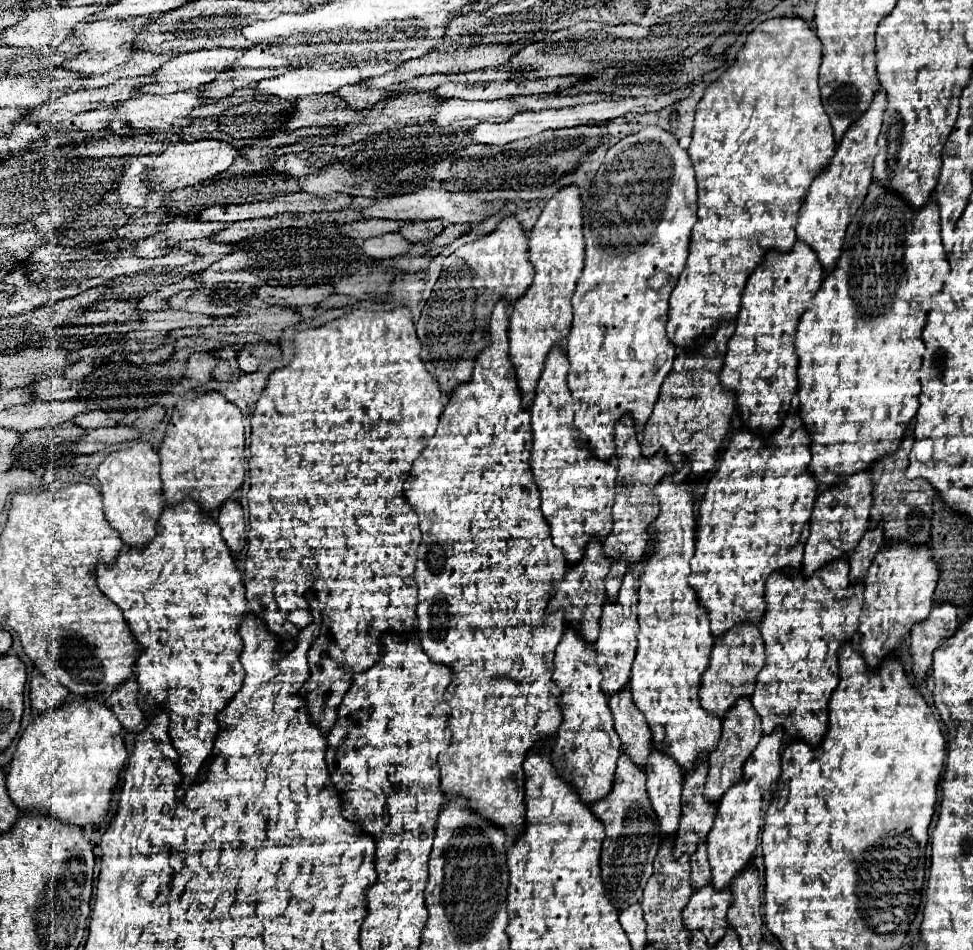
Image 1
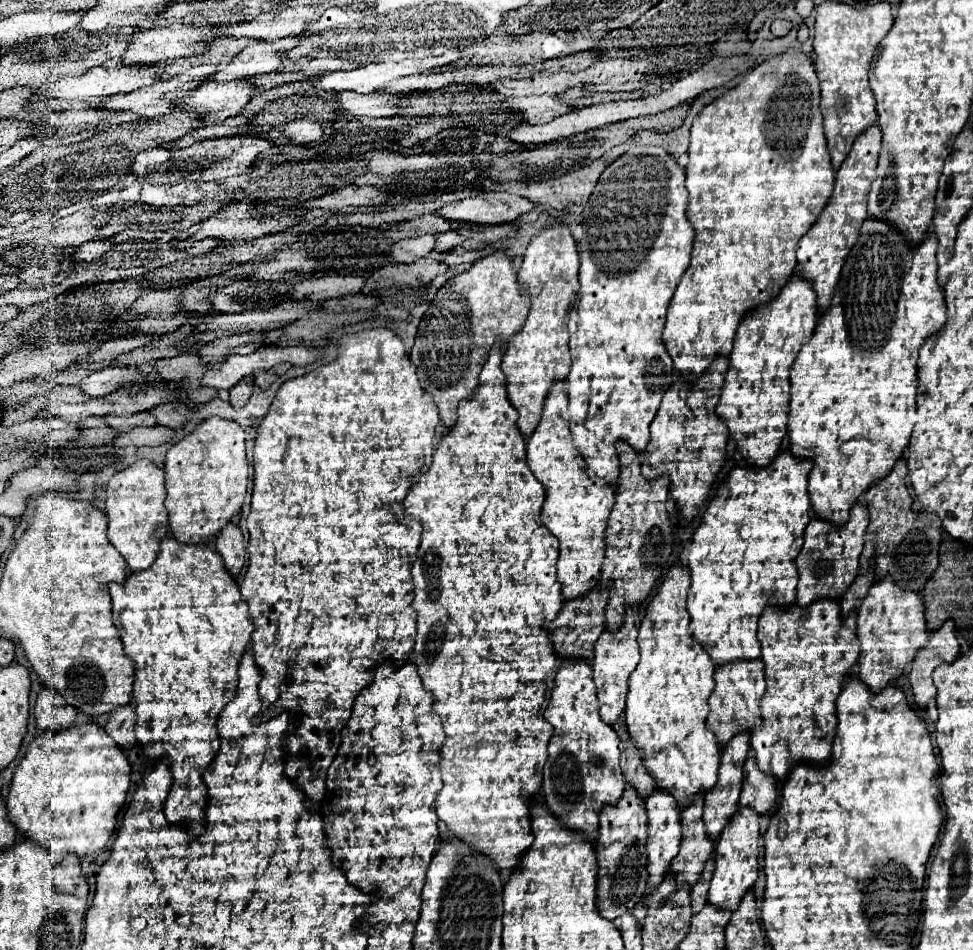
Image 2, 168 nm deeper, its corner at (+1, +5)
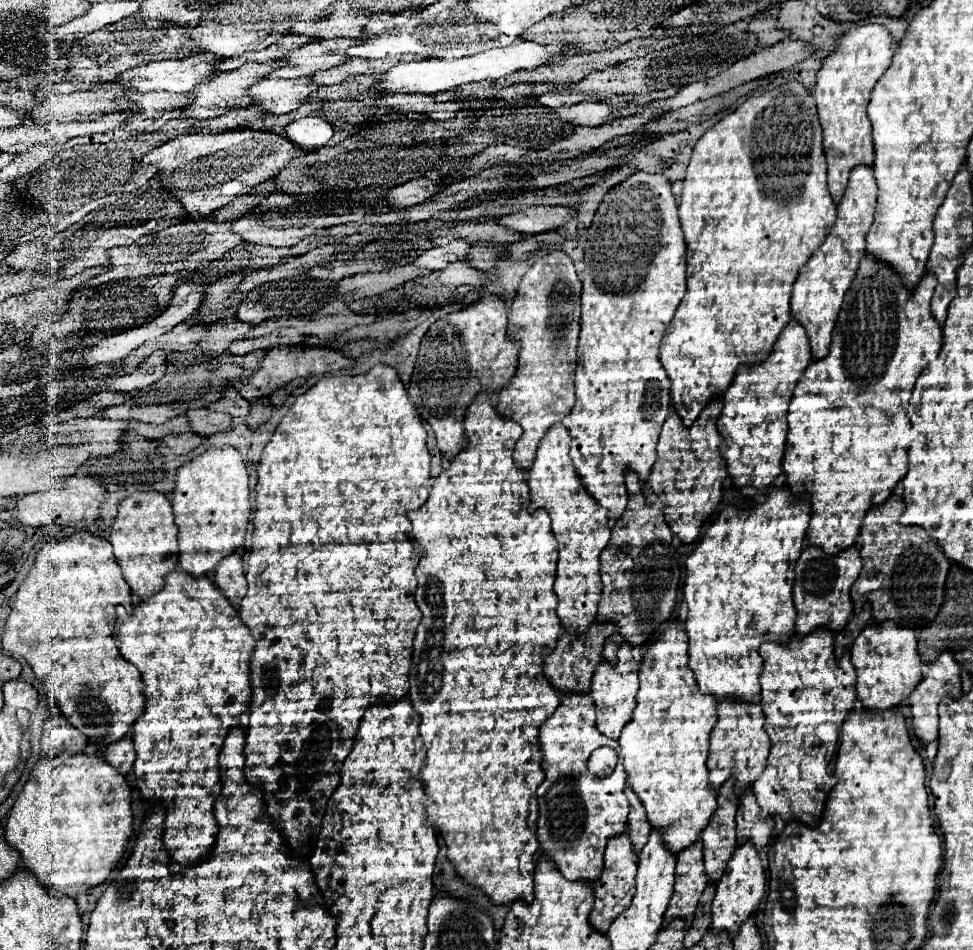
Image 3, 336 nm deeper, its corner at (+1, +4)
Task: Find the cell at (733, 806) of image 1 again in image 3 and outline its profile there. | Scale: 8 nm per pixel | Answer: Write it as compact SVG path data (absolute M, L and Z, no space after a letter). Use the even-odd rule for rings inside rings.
M747 840L741 846L735 848L735 852L731 854L729 862L727 862L727 870L723 872L723 878L717 884L717 892L715 892L715 900L711 904L711 930L713 932L721 932L727 930L729 934L735 934L741 926L741 922L745 922L759 906L761 898L765 896L767 890L767 878L765 878L765 870L761 866L761 858L755 850L755 846Z

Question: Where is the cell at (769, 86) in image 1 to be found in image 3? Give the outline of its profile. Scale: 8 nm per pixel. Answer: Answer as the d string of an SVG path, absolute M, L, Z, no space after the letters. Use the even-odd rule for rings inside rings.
M795 74L785 76L783 84L785 84L783 88L771 88L771 90L759 92L755 96L749 96L737 110L729 112L715 126L711 126L695 142L691 162L687 166L687 176L683 182L683 194L681 194L681 202L679 202L679 220L681 220L681 228L683 228L685 242L687 242L687 294L681 300L673 322L661 340L661 352L659 352L659 360L661 360L667 376L671 378L671 398L673 398L675 410L683 418L685 426L693 424L693 420L699 416L699 412L711 398L721 396L729 388L739 364L761 362L771 352L781 328L791 318L791 310L789 310L791 284L797 278L799 268L809 260L813 250L819 248L819 244L823 242L823 238L827 236L829 228L835 222L837 206L827 190L827 162L825 162L821 124L817 118L817 106L815 106L813 94L795 78Z

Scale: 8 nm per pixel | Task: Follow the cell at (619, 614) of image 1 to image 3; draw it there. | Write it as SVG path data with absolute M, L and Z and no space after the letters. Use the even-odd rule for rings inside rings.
M627 642L621 644L615 664L603 660L595 668L593 684L591 684L591 698L593 698L595 708L597 708L597 728L607 738L617 740L621 728L631 720L631 714L633 714L633 708L635 708L635 694L639 690L637 672L639 672L639 660L633 656L633 648Z

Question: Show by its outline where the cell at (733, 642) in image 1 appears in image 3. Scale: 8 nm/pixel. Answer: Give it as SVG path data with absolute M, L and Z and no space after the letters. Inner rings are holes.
M725 698L719 702L717 712L719 712L719 720L715 724L715 728L711 730L711 746L709 746L709 782L715 790L719 790L719 786L727 780L727 778L735 778L735 792L741 794L747 786L751 786L757 776L763 772L765 764L767 764L767 756L769 756L769 736L763 728L765 724L765 716L761 710L761 702L743 702L743 700L735 700L735 698Z

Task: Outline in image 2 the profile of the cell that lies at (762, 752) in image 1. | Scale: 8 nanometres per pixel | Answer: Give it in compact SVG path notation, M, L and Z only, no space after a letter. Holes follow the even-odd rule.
M749 757L743 765L743 789L741 789L739 805L755 809L759 815L767 815L779 797L777 793L779 793L777 781L761 773L753 757Z

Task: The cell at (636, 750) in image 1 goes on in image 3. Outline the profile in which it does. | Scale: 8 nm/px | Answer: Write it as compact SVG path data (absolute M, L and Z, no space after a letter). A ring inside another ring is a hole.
M631 786L625 788L627 792L627 800L629 800L629 806L631 806L631 812L629 812L629 834L631 834L631 840L633 840L633 846L635 846L635 852L639 852L645 842L647 842L647 834L651 832L651 824L647 822L647 814L643 810L643 804L639 802L637 794L631 790Z

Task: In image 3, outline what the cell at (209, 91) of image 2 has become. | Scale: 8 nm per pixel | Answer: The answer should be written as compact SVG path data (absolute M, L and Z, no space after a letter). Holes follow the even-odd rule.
M309 78L299 80L257 80L247 94L253 100L253 106L271 112L271 114L287 114L297 110L301 102L315 92L317 86L309 82Z

